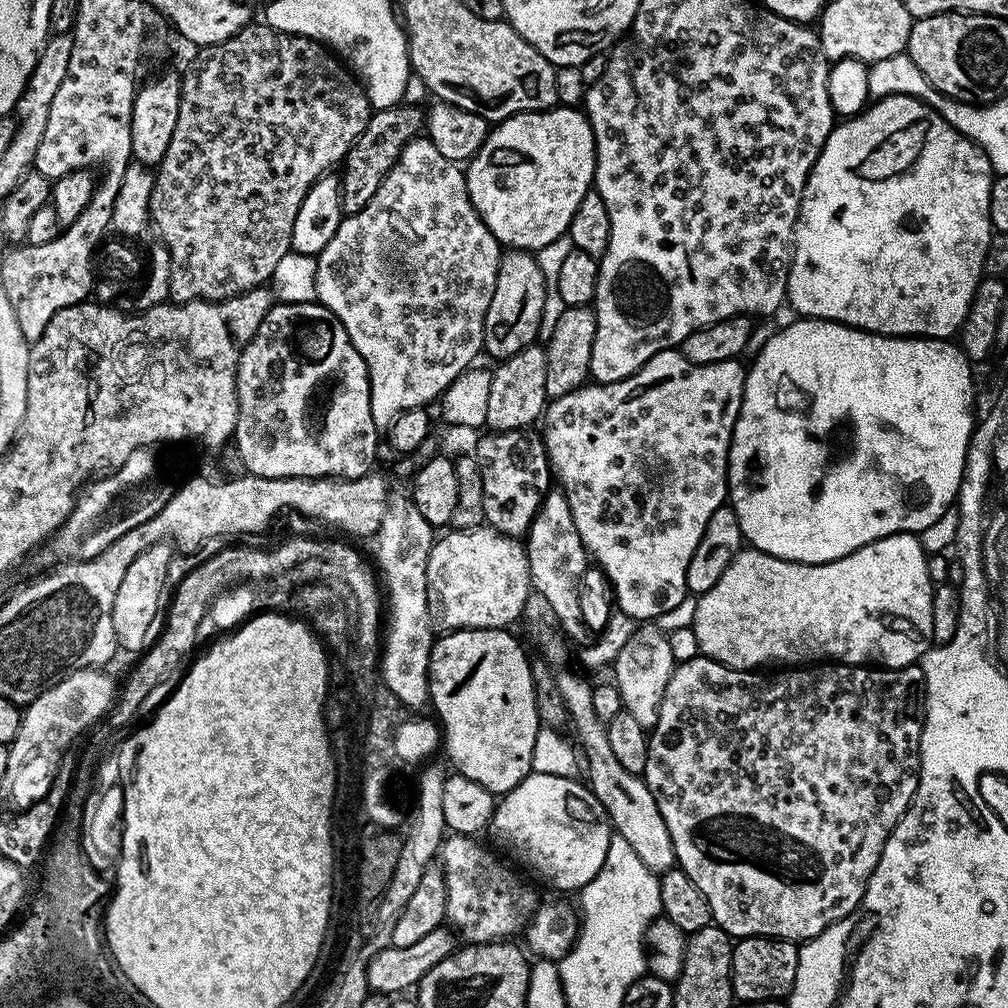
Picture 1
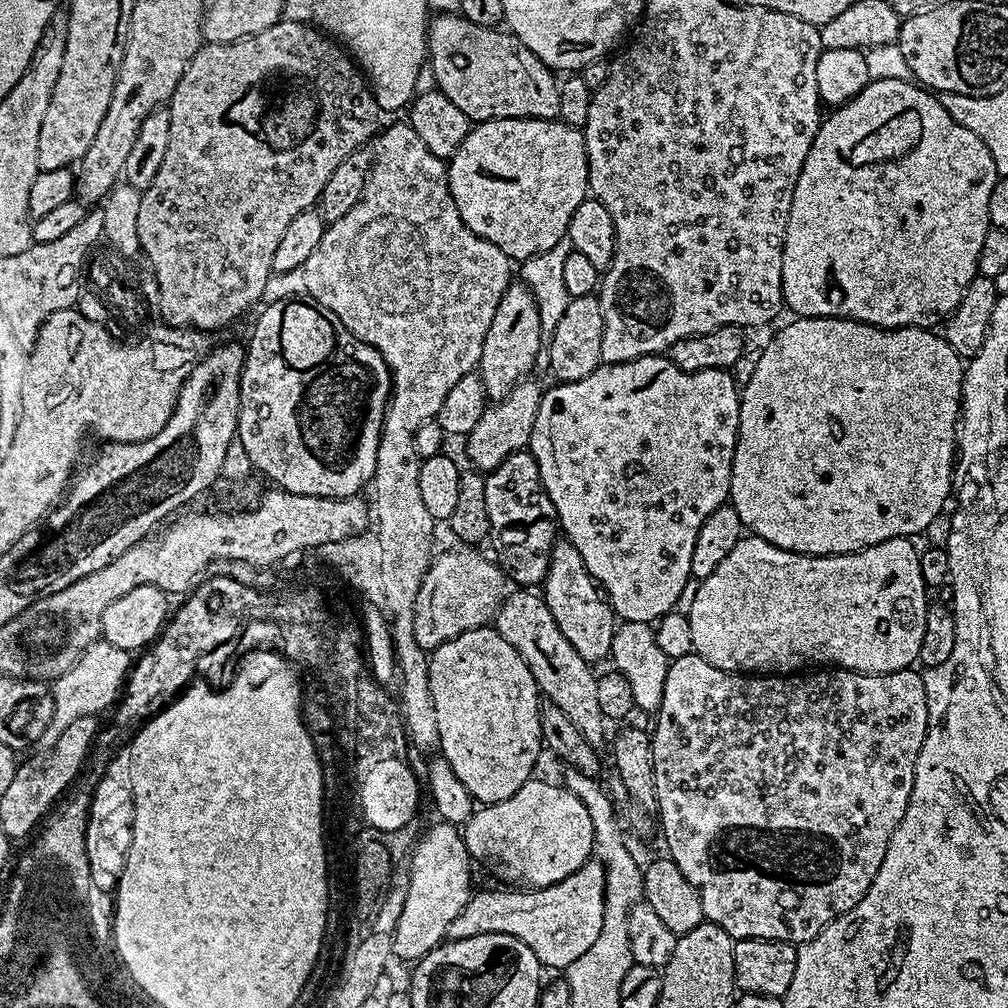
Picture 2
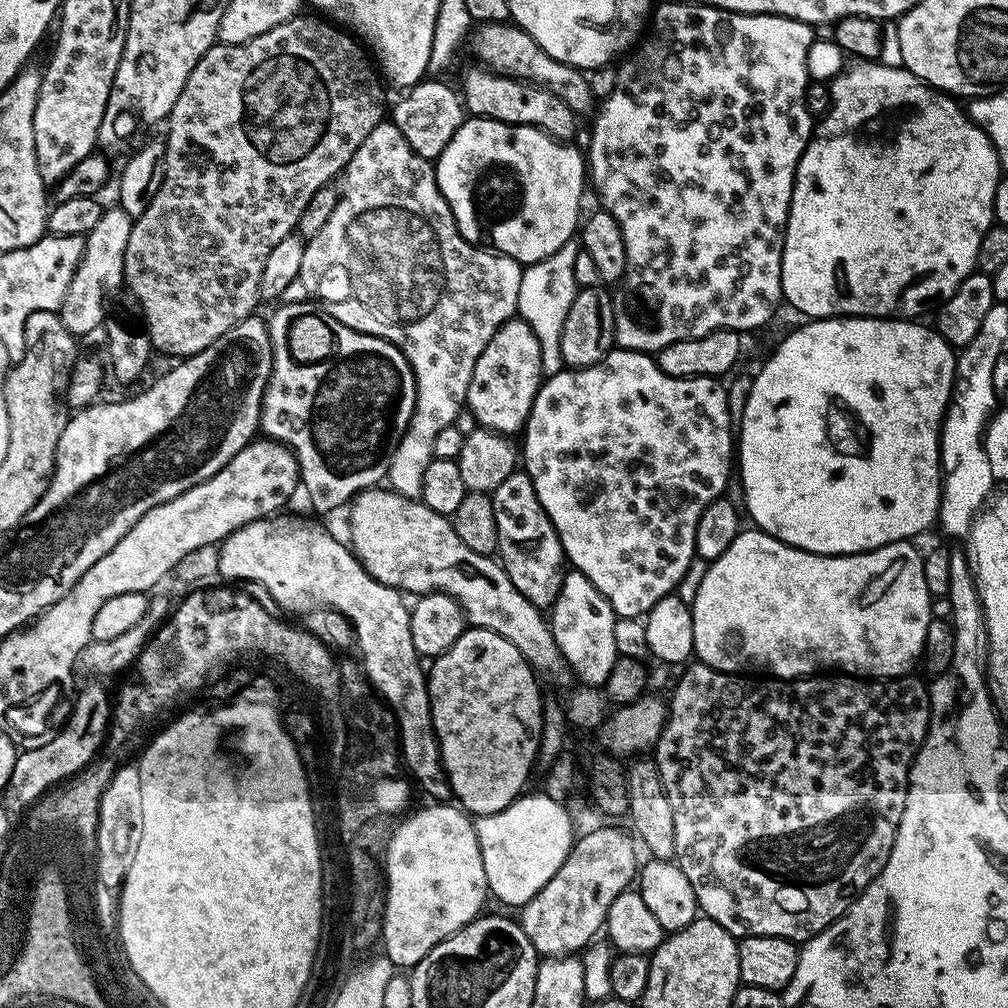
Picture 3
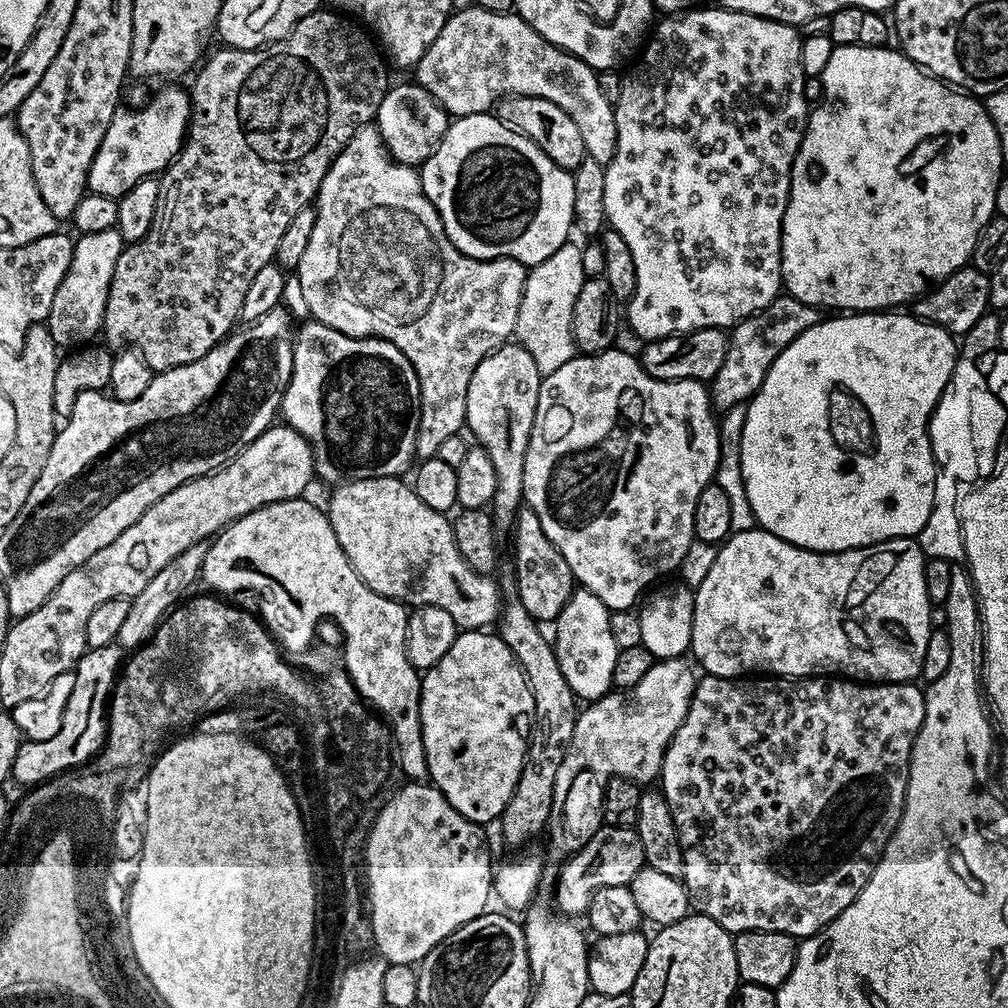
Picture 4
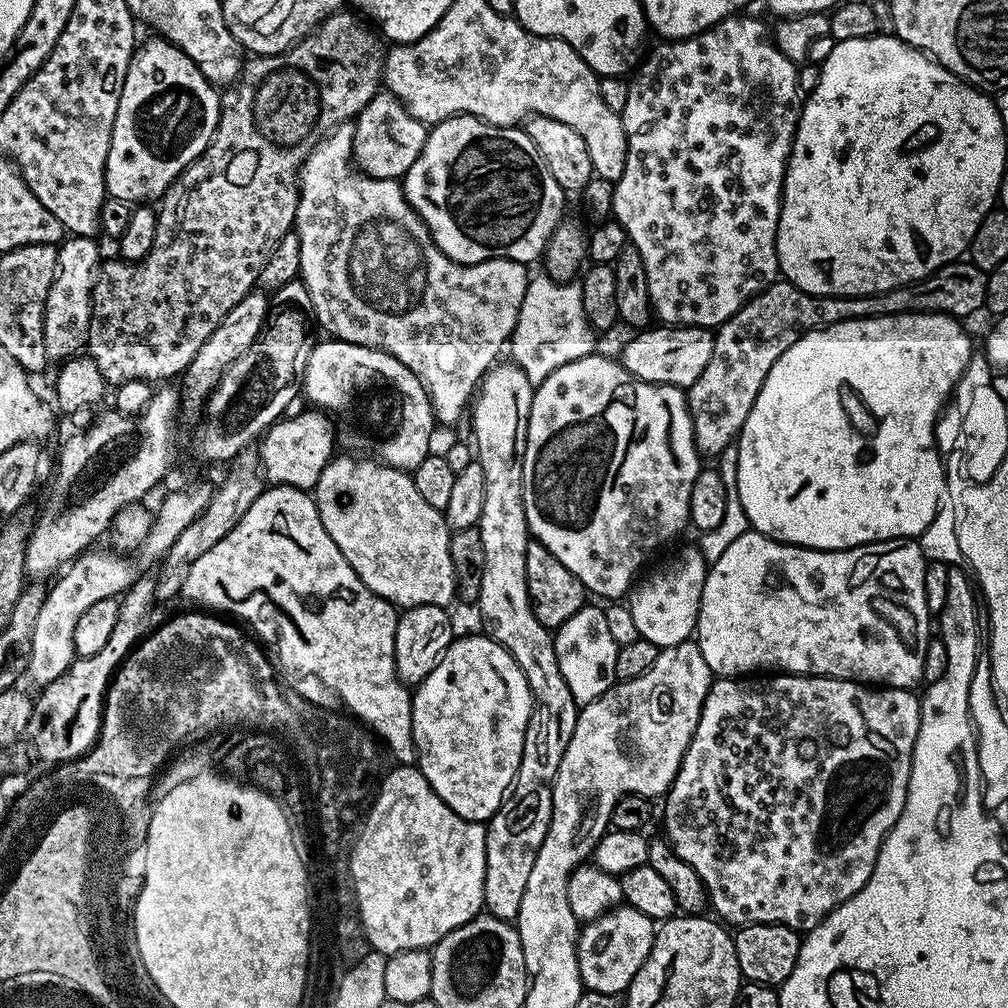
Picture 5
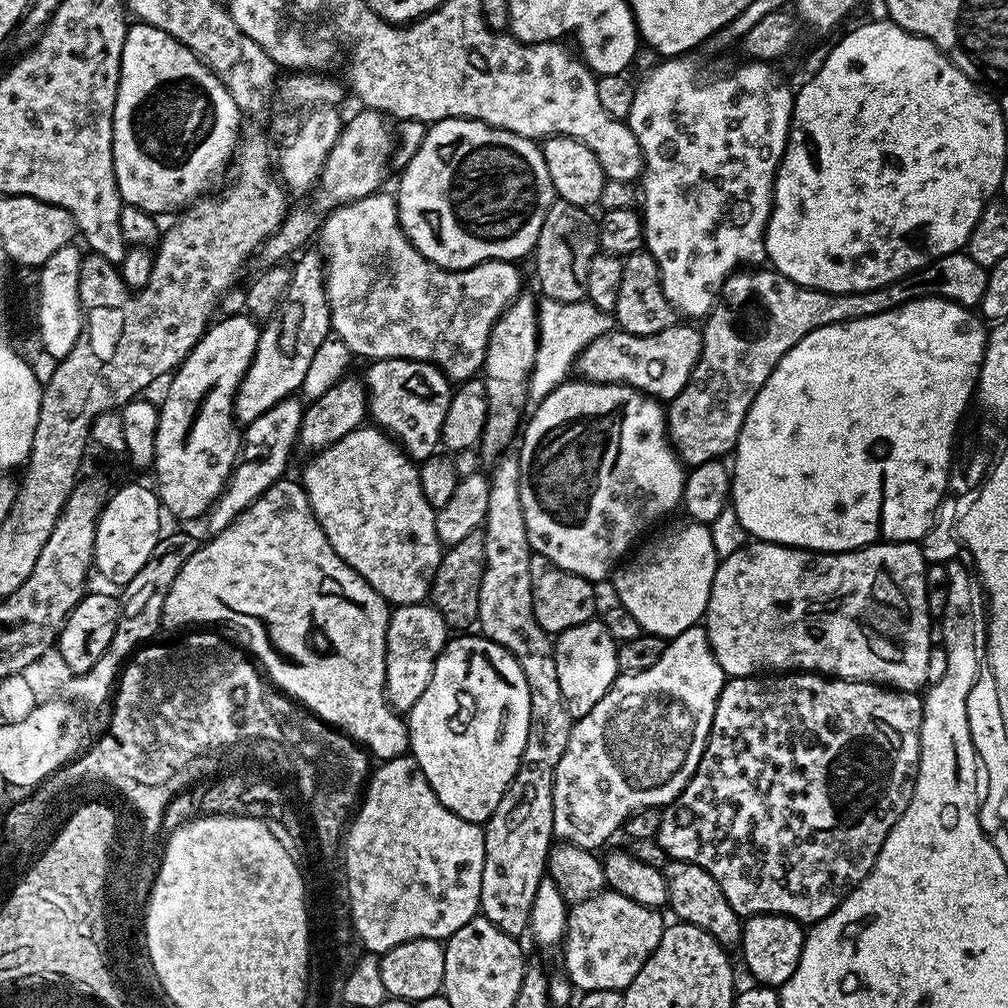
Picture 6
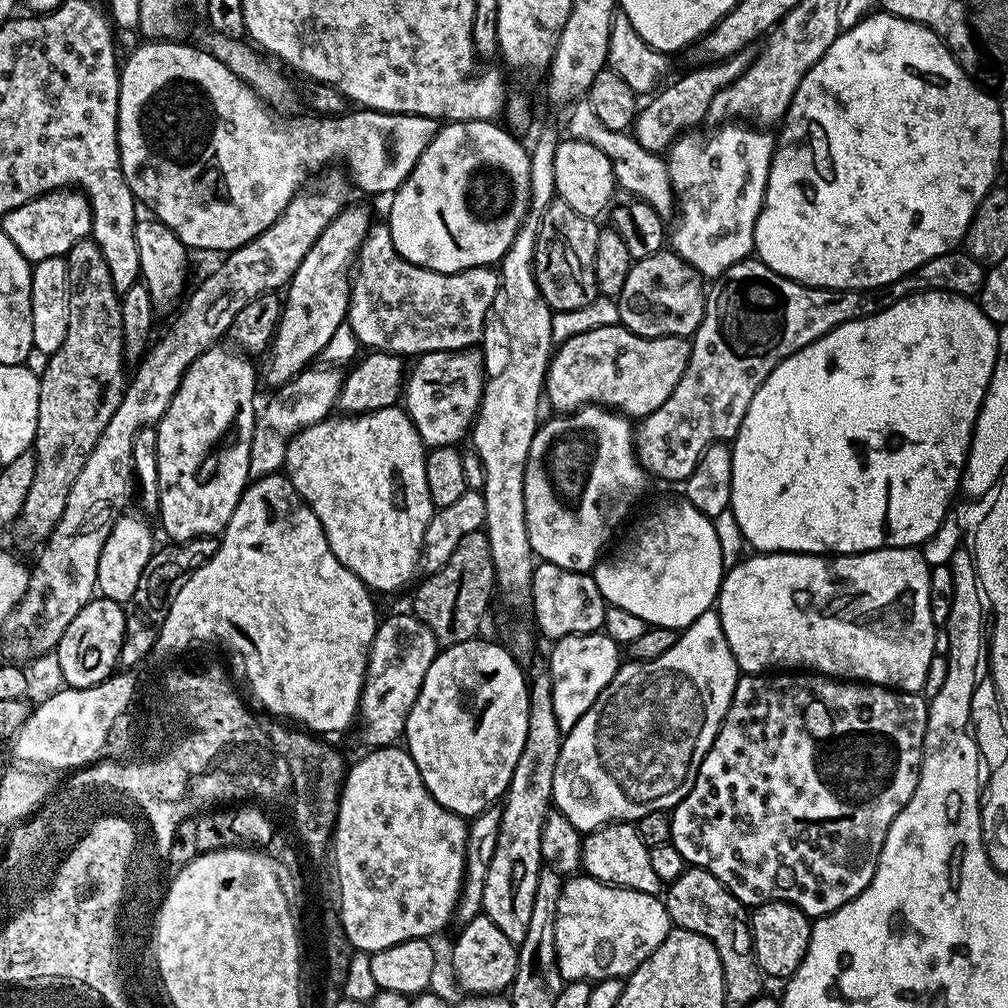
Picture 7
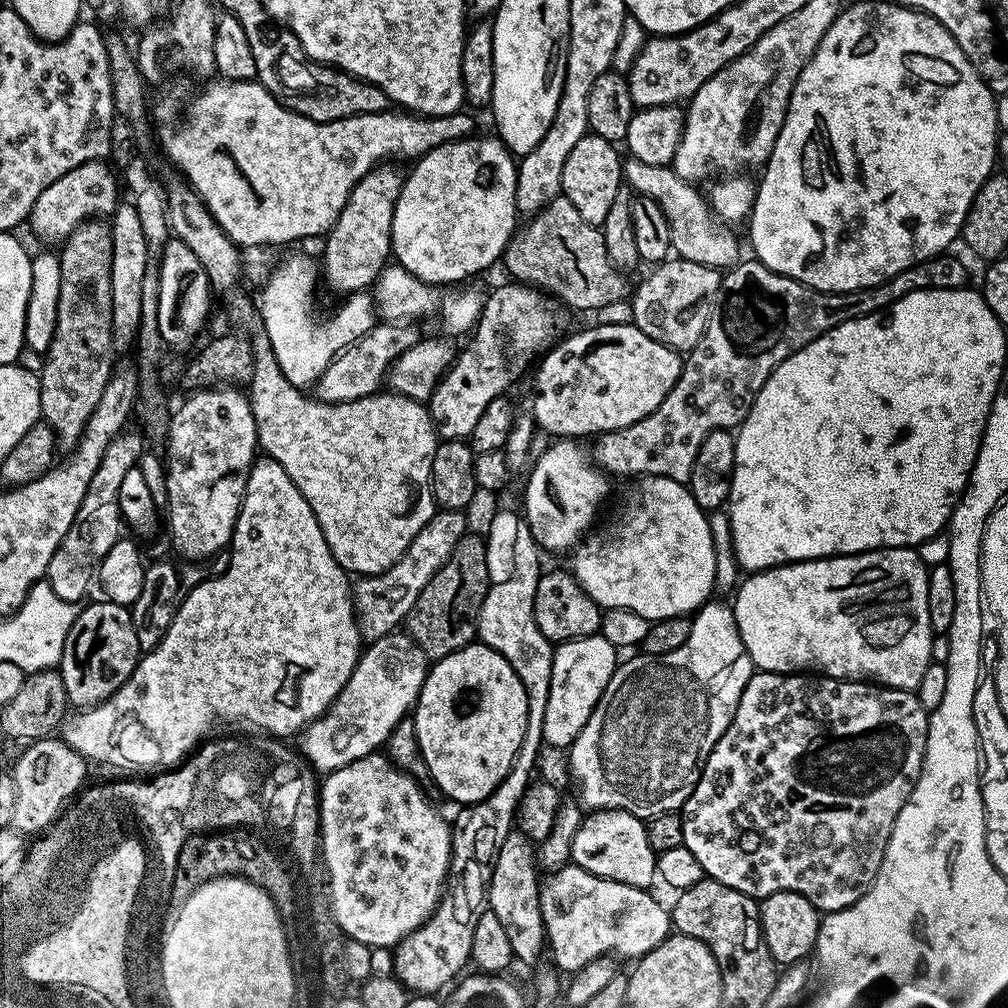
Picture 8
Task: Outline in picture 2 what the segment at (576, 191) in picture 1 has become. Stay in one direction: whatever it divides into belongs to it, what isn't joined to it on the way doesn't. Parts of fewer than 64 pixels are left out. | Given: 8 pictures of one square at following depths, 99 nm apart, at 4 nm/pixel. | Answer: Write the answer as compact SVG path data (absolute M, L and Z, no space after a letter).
M559 118L554 120L486 120L477 123L469 131L462 146L458 146L458 150L450 158L448 185L450 186L450 194L458 206L458 214L462 214L462 222L466 222L466 226L470 230L474 230L474 234L486 238L494 246L501 248L513 261L523 262L530 259L531 256L537 256L539 252L550 250L550 246L565 239L574 210L578 210L580 203L589 195L588 151L584 145L584 133L581 129L568 125Z

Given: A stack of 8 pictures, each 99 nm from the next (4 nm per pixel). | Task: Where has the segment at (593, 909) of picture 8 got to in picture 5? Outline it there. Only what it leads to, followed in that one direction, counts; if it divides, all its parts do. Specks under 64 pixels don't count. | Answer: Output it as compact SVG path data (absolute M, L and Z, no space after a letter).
M627 906L612 908L606 914L587 921L576 938L576 957L580 981L585 989L598 994L620 996L627 993L632 979L646 962L656 937L657 925L642 910Z

